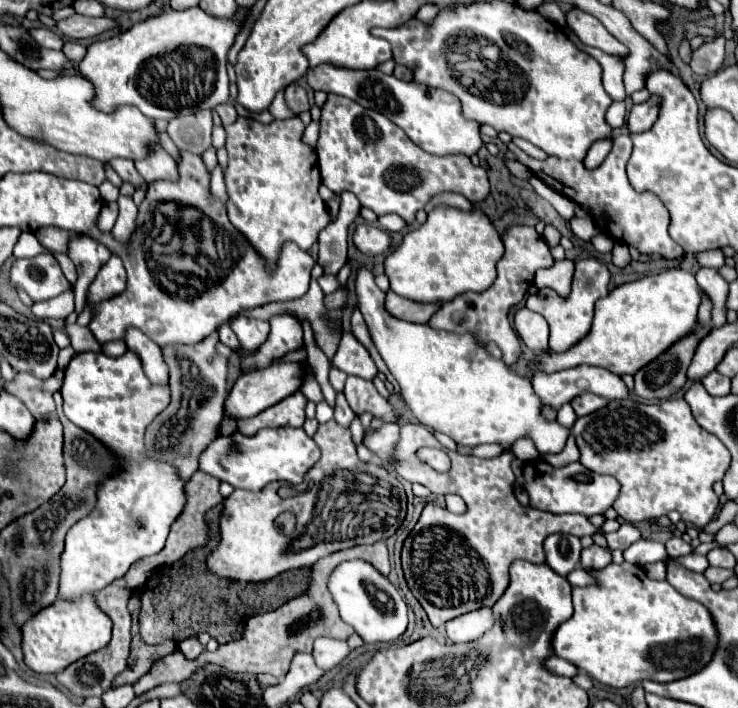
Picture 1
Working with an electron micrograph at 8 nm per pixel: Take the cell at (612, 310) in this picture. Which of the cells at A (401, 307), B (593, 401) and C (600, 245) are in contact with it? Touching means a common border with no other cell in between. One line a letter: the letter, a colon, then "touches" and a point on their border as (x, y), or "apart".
A: apart
B: apart
C: apart

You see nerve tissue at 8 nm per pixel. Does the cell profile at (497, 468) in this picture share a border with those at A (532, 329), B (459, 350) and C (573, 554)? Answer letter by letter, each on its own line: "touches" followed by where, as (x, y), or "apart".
A: apart
B: touches (426, 426)
C: touches (556, 533)

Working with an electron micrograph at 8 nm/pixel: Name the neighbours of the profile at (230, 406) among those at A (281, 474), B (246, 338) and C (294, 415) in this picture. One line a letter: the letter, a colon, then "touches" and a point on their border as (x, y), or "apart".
A: touches (228, 434)
B: apart
C: touches (266, 408)

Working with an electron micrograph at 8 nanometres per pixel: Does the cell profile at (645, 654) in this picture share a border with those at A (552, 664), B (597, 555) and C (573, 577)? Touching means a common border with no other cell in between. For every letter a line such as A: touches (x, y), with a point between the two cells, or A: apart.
A: touches (567, 660)
B: touches (600, 568)
C: touches (586, 584)

